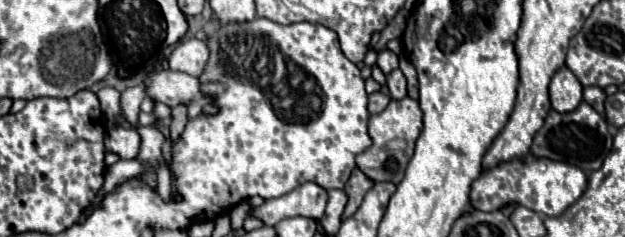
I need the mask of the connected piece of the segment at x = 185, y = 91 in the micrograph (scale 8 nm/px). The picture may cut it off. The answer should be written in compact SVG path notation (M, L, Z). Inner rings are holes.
M162 70L162 72L148 72L146 74L148 96L156 102L164 102L170 108L178 104L190 104L194 98L202 96L200 80L190 74Z

